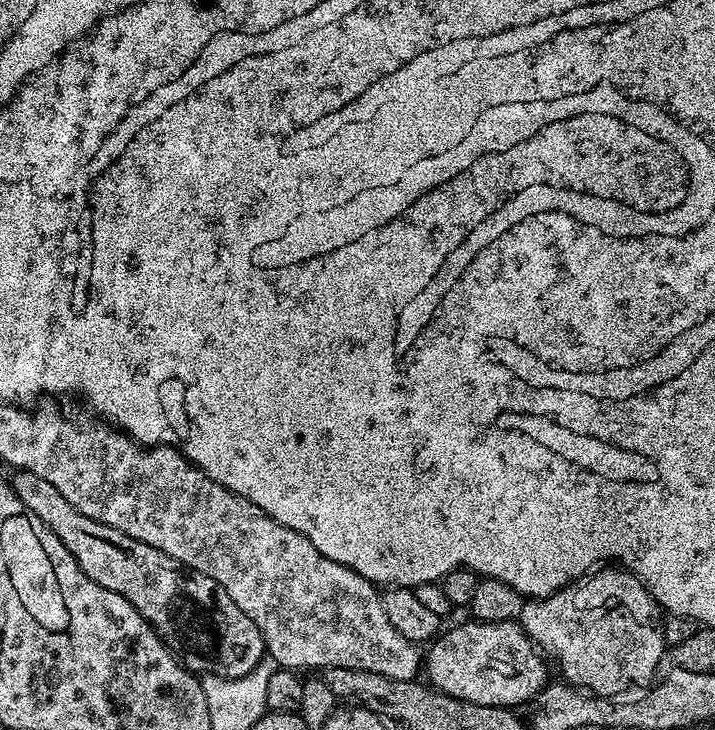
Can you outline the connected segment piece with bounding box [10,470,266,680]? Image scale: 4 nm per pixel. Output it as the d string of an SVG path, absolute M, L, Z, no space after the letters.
M16 470L11 473L10 483L21 502L38 514L44 525L58 534L62 546L74 554L86 578L106 590L114 590L114 594L122 594L152 624L165 646L189 672L233 680L250 674L265 659L264 639L258 626L238 610L234 598L214 578L185 568L170 554L162 554L162 550L122 534L122 530L86 518L38 474Z

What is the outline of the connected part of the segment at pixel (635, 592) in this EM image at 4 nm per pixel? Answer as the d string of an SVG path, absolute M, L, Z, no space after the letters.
M604 566L573 580L554 594L525 599L518 623L533 645L553 665L556 663L560 667L560 672L564 675L561 677L567 683L591 692L594 696L616 698L619 697L619 692L626 691L631 684L640 684L643 680L650 679L655 674L656 667L658 672L665 659L664 632L656 621L656 612L658 613L656 601L645 595L638 577L620 566Z

